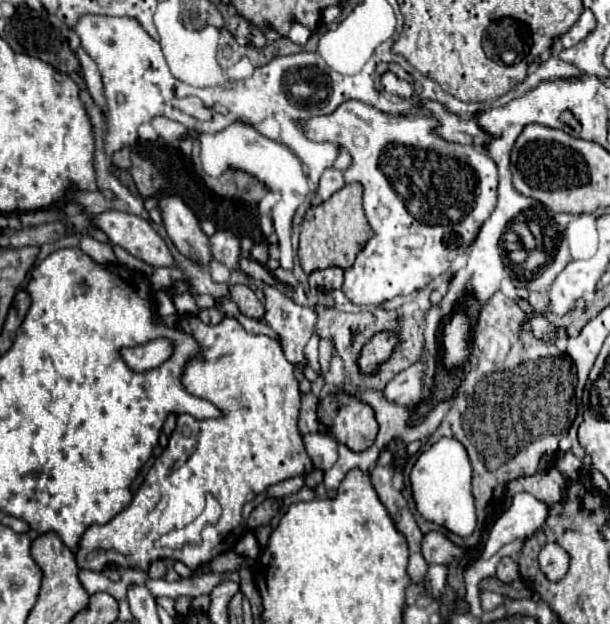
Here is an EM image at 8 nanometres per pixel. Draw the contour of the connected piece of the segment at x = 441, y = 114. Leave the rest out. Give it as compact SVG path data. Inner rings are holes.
M423 101L421 105L423 109L431 109L431 115L439 121L437 131L447 141L461 145L475 145L475 147L485 147L491 141L491 135L479 127L477 119L467 119L467 117L461 119L435 101Z

